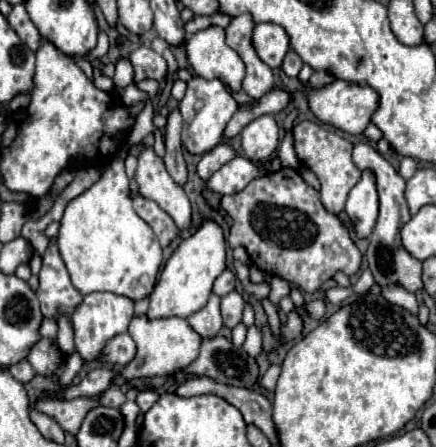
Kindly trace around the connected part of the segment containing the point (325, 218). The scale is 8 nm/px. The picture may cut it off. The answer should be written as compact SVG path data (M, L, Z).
M280 168L278 172L268 172L268 174L252 180L242 192L224 196L222 208L234 220L232 228L230 228L230 236L228 236L230 246L232 248L244 246L256 268L260 268L266 274L280 276L306 292L316 292L326 280L334 278L336 272L354 276L360 270L362 254L356 248L356 244L350 240L348 228L336 214L328 212L322 206L322 202L318 198L318 190L308 186L302 180L302 176L292 168Z

